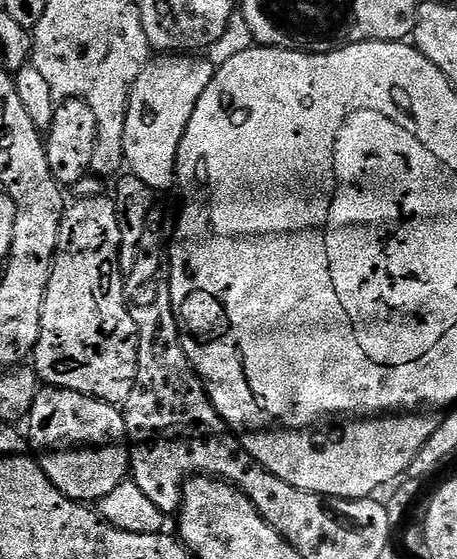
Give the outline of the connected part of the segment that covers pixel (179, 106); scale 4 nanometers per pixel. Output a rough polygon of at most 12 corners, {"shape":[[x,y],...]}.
{"shape":[[161,54],[134,82],[130,173],[174,187],[178,148],[217,66]]}

